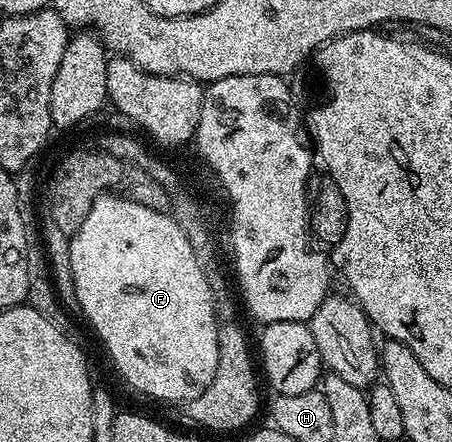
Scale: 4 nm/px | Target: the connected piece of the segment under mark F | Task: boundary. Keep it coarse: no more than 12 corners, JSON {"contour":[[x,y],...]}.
{"contour":[[101,193],[67,244],[77,307],[137,391],[219,365],[209,276],[163,213]]}

